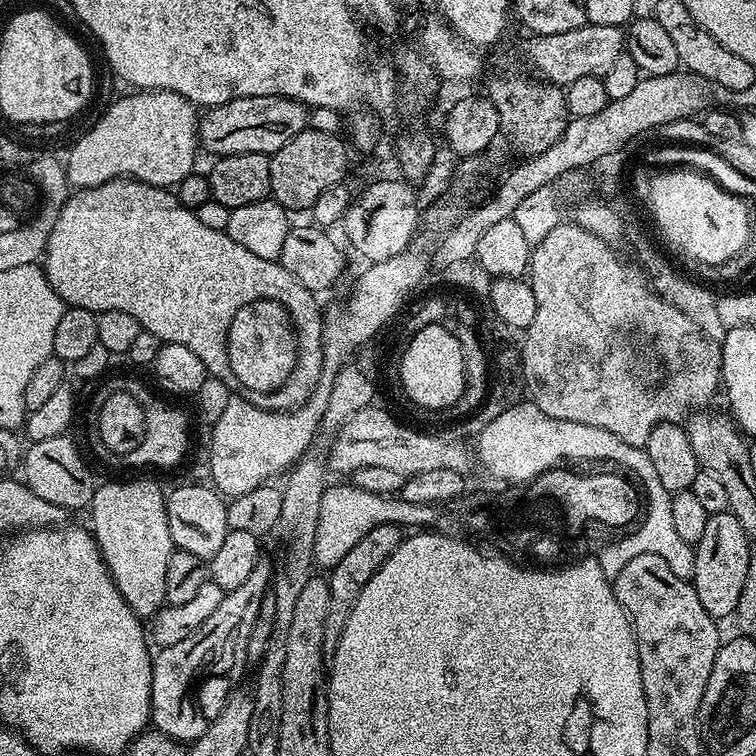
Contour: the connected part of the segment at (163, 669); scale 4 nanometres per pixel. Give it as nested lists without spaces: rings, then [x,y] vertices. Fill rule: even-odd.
[[[262,558],[254,566],[246,582],[238,586],[238,590],[224,593],[218,610],[214,610],[214,614],[210,614],[210,618],[206,618],[206,622],[202,622],[202,626],[198,626],[194,634],[190,634],[190,638],[182,638],[182,642],[178,642],[175,646],[160,648],[155,653],[152,662],[152,719],[150,721],[155,731],[181,742],[191,742],[197,740],[208,728],[209,717],[204,716],[199,702],[196,701],[196,683],[206,679],[207,676],[224,676],[227,672],[234,671],[236,663],[247,657],[250,630],[254,630],[254,622],[258,618],[258,606],[262,606],[262,598],[269,595],[273,565],[271,559]]]

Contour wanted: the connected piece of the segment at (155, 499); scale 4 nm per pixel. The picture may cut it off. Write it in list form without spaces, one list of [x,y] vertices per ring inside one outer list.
[[[116,480],[113,484],[101,483],[90,505],[90,531],[102,554],[104,565],[112,576],[114,586],[118,586],[118,594],[122,594],[130,610],[134,610],[141,618],[155,617],[166,604],[166,565],[170,563],[174,545],[166,518],[165,499],[165,489],[160,489],[152,480]]]

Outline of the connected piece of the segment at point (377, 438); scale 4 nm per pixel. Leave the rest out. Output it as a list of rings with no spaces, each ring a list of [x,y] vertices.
[[[371,404],[356,412],[352,419],[335,433],[326,462],[329,471],[352,475],[366,466],[383,466],[404,477],[414,473],[438,469],[458,470],[467,473],[470,454],[460,442],[446,442],[442,436],[424,434],[408,428],[396,420],[388,411]]]

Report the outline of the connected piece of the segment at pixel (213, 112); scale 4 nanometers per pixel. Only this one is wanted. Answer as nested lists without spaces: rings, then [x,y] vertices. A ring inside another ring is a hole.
[[[255,96],[238,98],[234,102],[220,104],[207,109],[199,117],[200,134],[198,144],[201,149],[213,152],[213,157],[230,154],[250,154],[262,152],[271,154],[282,150],[290,138],[308,128],[309,109],[285,96]]]

